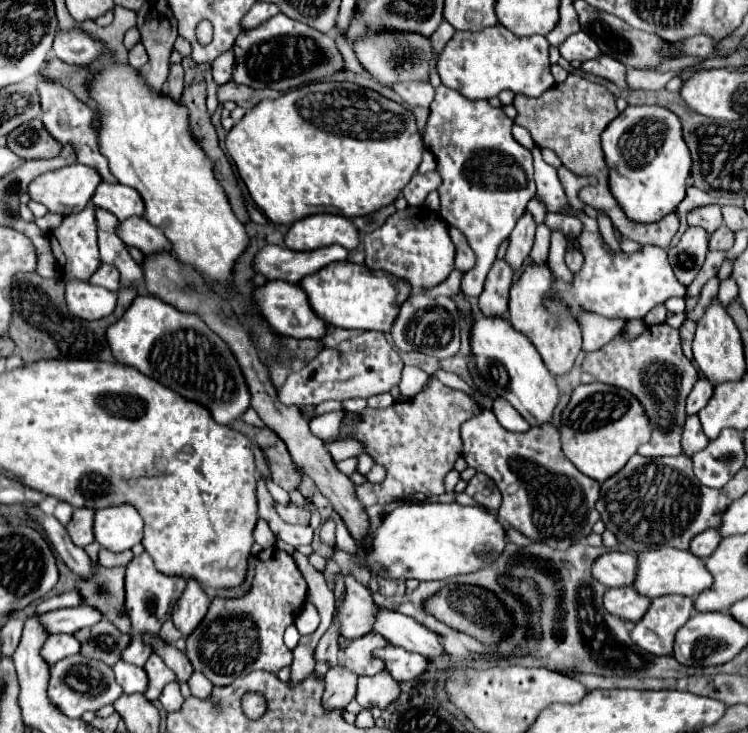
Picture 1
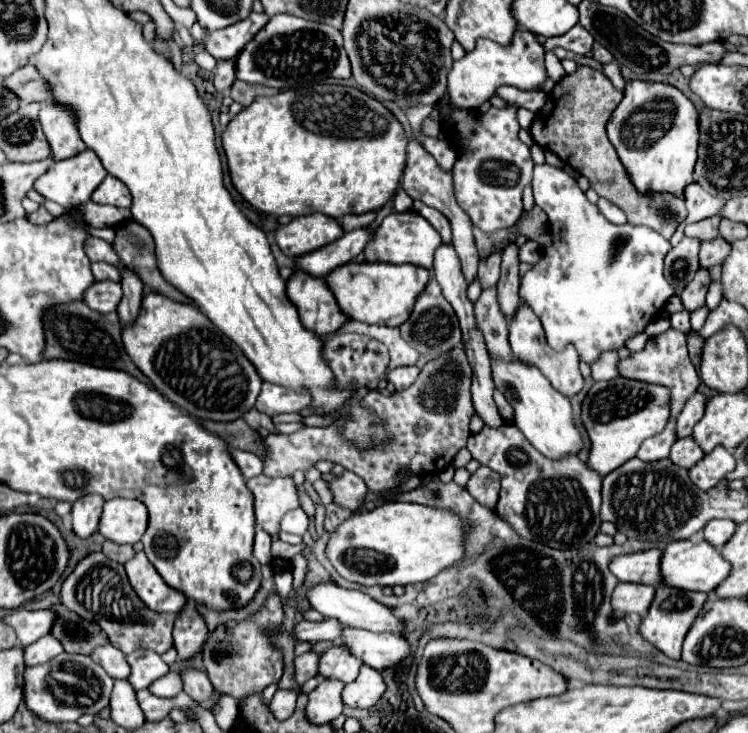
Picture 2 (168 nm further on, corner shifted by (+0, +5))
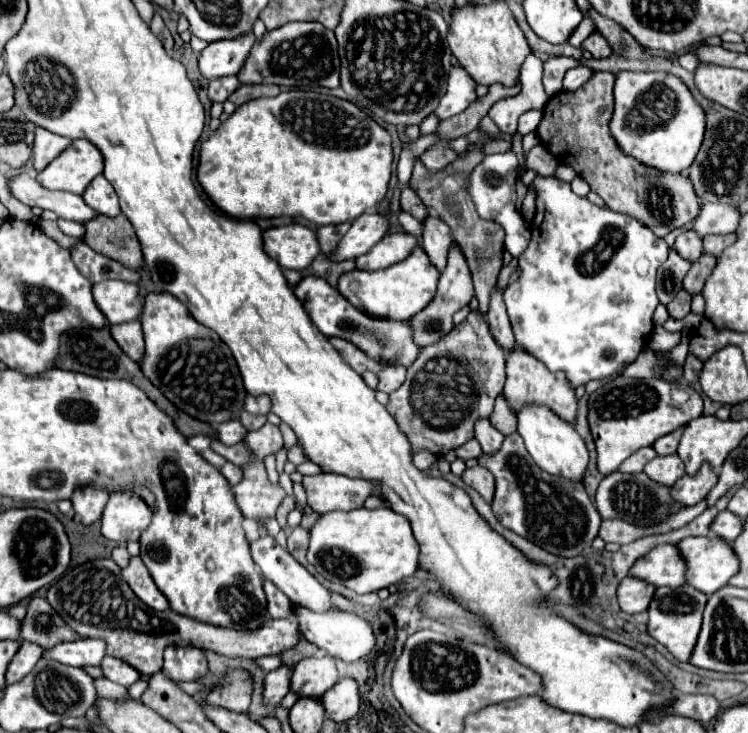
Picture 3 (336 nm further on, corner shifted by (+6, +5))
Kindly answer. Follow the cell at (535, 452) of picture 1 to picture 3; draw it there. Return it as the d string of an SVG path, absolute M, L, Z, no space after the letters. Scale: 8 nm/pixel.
M517 432L505 436L503 448L497 454L483 454L479 458L479 464L489 468L497 480L493 512L505 528L531 540L547 552L565 558L577 556L583 552L583 548L591 546L593 538L599 532L601 516L589 500L585 486L561 476L551 476L537 468Z

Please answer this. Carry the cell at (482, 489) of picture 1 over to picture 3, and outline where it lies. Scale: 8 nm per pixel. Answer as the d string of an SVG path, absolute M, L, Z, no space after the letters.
M475 466L475 468L467 468L463 472L463 482L471 488L475 488L487 502L493 500L493 494L495 494L495 478L493 474L483 468L483 466Z

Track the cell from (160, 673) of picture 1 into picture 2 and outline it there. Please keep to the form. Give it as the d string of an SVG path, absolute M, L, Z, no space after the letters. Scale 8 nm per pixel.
M135 650L127 656L127 662L131 664L131 676L129 682L135 690L149 688L157 678L165 676L171 668L163 662L163 658L155 652L147 650Z

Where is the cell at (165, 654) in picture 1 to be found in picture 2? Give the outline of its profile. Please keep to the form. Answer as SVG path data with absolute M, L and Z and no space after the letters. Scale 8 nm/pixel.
M183 668L181 670L181 680L183 680L183 690L195 698L203 708L211 708L213 702L213 686L203 670L197 668Z

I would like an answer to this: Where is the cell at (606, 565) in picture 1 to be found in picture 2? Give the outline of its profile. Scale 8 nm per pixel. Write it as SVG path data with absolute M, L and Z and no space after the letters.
M657 548L637 552L637 554L615 556L615 560L611 560L611 574L619 582L657 586L661 582L659 558L661 558L661 550L657 550Z

